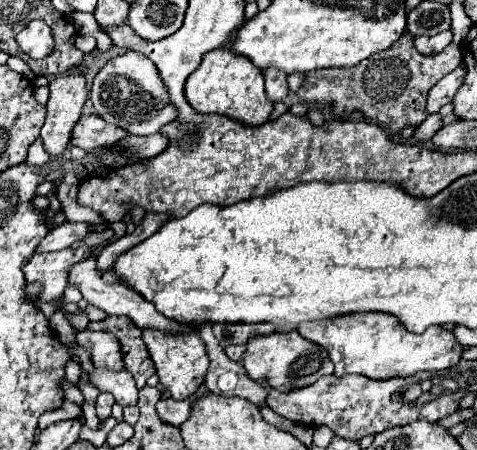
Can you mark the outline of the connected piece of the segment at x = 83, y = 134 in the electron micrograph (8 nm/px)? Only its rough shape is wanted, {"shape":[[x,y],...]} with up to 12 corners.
{"shape":[[82,116],[72,144],[86,152],[110,150],[126,130],[100,116]]}

